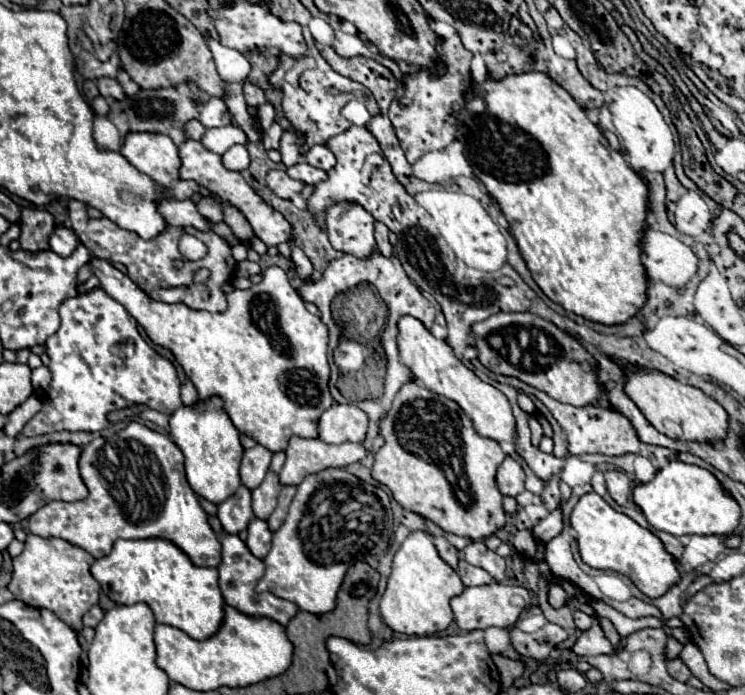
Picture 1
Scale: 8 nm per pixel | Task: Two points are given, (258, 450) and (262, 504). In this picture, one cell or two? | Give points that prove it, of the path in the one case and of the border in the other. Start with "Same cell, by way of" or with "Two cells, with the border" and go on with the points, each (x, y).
Two cells, with the border (252, 492), (263, 482), (263, 479), (265, 478), (267, 471), (269, 470), (269, 465), (271, 464), (274, 452)

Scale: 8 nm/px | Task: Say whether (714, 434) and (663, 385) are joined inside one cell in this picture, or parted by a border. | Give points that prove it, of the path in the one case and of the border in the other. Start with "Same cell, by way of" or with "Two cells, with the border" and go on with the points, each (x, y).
Same cell, by way of (711, 434)

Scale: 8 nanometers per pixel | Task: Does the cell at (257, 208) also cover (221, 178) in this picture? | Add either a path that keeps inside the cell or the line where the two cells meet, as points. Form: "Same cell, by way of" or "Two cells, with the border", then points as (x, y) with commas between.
Same cell, by way of (253, 204)

